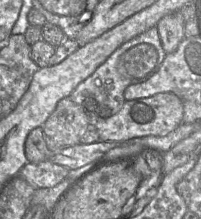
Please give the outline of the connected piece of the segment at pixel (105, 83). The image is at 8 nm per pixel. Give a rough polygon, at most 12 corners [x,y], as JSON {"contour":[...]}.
{"contour":[[157,26],[118,47],[69,97],[98,117],[165,56]]}

